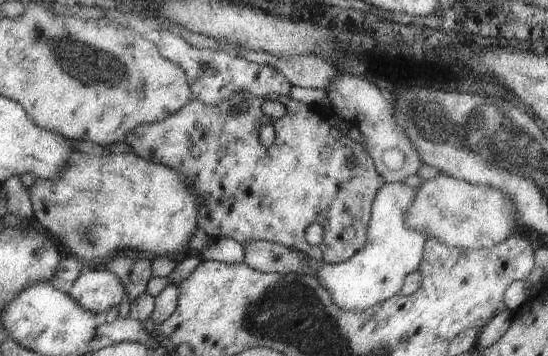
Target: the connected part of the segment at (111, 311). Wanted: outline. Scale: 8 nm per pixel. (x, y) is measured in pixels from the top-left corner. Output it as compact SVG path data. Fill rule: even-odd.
M90 270L72 281L67 295L101 317L101 321L110 323L118 315L123 290L118 277L109 270Z

